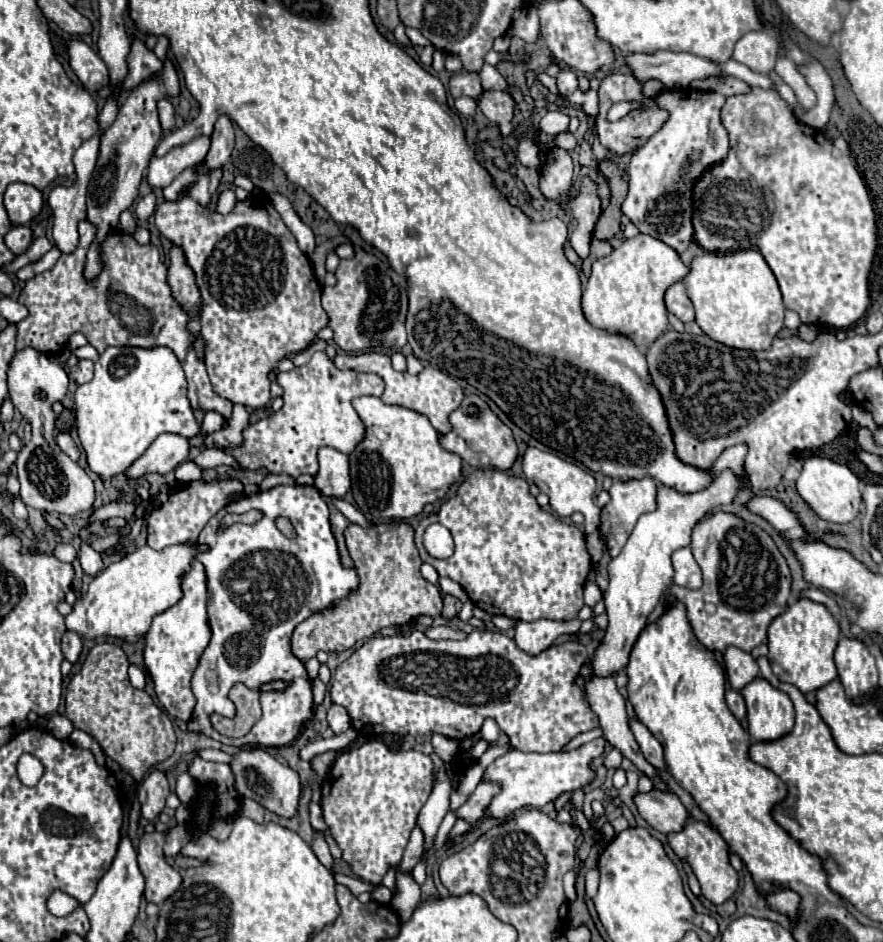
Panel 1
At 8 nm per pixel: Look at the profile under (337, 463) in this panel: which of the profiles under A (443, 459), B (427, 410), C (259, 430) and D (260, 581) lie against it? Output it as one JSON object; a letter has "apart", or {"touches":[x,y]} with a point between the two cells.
{"A":{"touches":[349,472]},"B":"apart","C":{"touches":[329,447]},"D":{"touches":[318,490]}}

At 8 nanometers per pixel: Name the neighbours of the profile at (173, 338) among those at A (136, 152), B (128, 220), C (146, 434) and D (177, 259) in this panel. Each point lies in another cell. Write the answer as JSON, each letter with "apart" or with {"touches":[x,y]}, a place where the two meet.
{"A":{"touches":[101,252]},"B":{"touches":[124,233]},"C":{"touches":[175,357]},"D":{"touches":[183,309]}}

